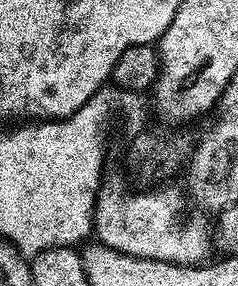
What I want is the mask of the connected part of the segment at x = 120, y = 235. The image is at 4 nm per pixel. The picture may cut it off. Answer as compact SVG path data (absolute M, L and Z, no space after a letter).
M108 172L95 196L93 237L98 244L130 257L173 265L202 265L212 260L212 226L207 226L208 218L203 215L183 222L187 217L189 198L180 186L178 189L174 183L167 183L162 187L144 188L147 189L144 193L138 193L127 186L128 178L124 177L119 173Z

